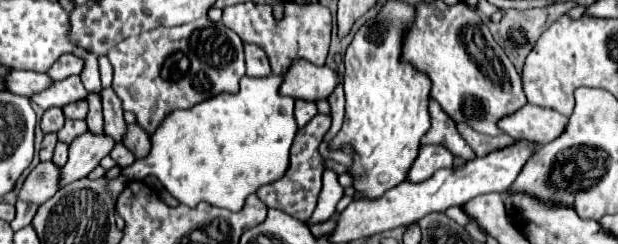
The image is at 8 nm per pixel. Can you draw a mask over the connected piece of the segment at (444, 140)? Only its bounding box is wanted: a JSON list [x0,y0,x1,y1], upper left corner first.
[421,100,475,160]

